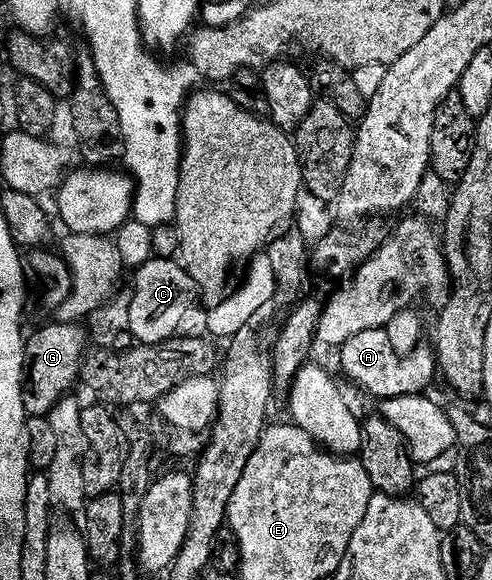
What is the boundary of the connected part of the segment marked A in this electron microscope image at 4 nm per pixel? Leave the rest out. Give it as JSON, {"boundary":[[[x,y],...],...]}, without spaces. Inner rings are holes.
{"boundary":[[[367,329],[367,333],[359,333],[351,337],[339,349],[341,355],[341,371],[357,387],[362,387],[377,401],[403,397],[404,395],[424,396],[432,385],[433,378],[439,375],[437,356],[429,345],[422,345],[413,350],[413,354],[402,357],[391,347],[391,337],[383,329]]]}

